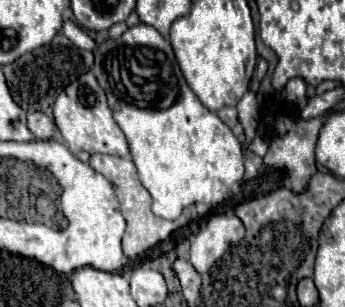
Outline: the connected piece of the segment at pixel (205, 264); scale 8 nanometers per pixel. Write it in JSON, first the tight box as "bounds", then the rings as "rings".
{"bounds":[189,210,243,274],"rings":[[[233,210],[227,211],[227,214],[213,214],[189,238],[189,262],[203,274],[227,252],[231,240],[241,240],[243,236],[243,222],[233,214]]]}

